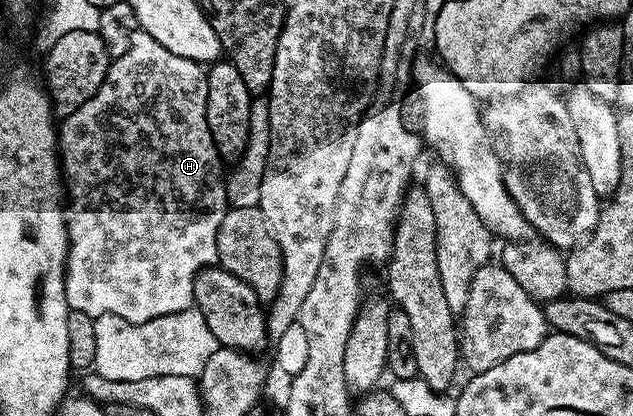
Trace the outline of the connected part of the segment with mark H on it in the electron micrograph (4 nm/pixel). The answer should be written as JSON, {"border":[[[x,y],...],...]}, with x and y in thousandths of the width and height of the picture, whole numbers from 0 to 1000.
{"border":[[[226,79],[209,87],[199,125],[193,135],[175,142],[171,151],[167,192],[161,212],[123,269],[100,286],[92,303],[92,368],[98,435],[104,450],[104,531],[107,538],[107,623],[101,637],[101,690],[109,745],[136,750],[136,760],[152,767],[155,760],[179,755],[193,760],[205,779],[224,779],[243,769],[250,760],[269,760],[275,750],[288,750],[305,733],[306,673],[316,649],[343,637],[344,615],[344,538],[351,538],[351,519],[362,502],[354,459],[355,421],[348,421],[351,382],[341,363],[338,337],[332,327],[332,308],[325,298],[325,192],[324,161],[305,139],[275,135],[256,106],[231,99]]]}

